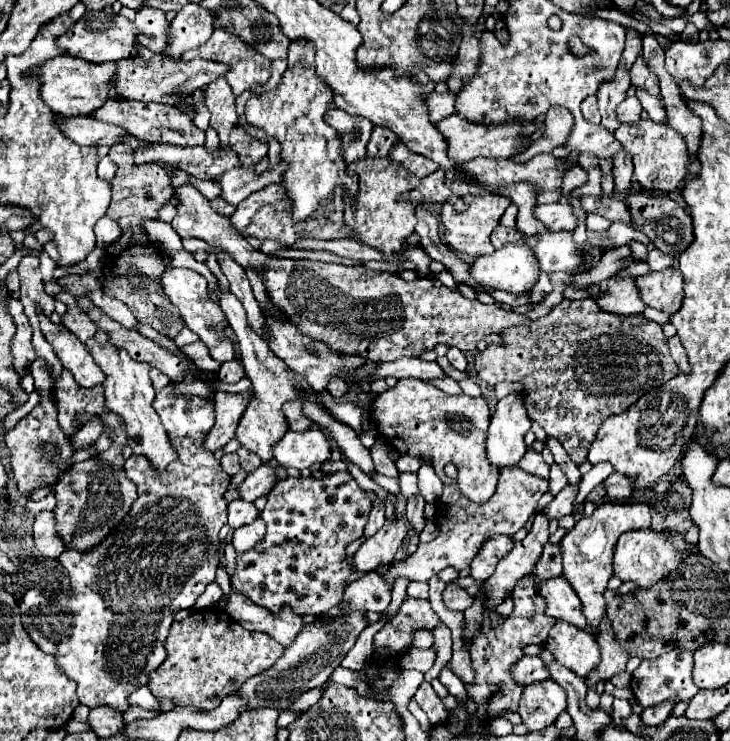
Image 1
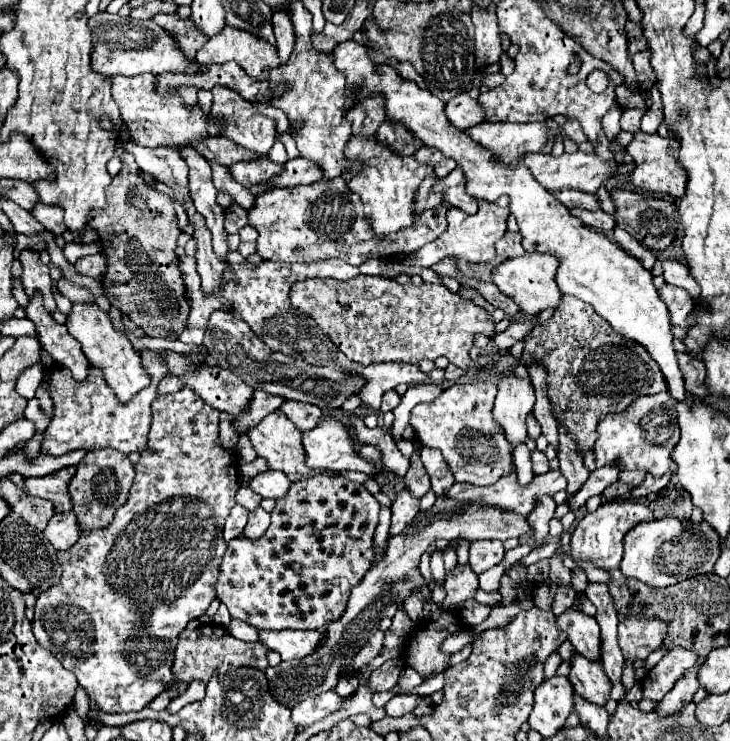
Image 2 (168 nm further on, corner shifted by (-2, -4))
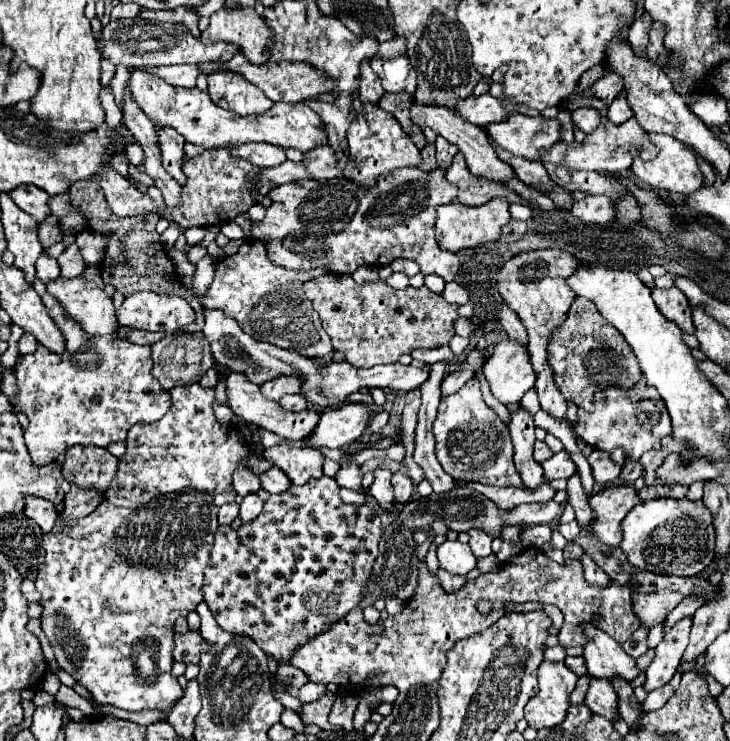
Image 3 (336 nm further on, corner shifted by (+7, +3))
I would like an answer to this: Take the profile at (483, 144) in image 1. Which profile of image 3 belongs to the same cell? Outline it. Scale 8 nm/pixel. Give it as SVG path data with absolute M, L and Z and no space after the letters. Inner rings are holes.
M519 112L511 114L503 122L483 126L483 130L499 148L527 160L539 160L541 150L559 142L557 120L547 120L543 116L531 118Z

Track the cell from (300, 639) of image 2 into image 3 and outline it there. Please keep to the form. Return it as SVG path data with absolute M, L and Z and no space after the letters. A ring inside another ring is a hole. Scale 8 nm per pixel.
M525 548L497 572L481 574L475 582L467 582L459 592L453 594L447 594L439 580L427 572L425 562L421 562L419 586L415 596L405 602L401 614L389 616L385 622L371 626L363 620L363 612L353 608L345 618L341 618L341 622L335 622L329 630L325 630L325 634L317 634L317 638L311 638L305 642L305 646L299 646L289 662L301 668L313 682L335 682L343 686L343 690L351 692L385 684L393 684L401 692L417 684L429 686L439 680L445 668L445 654L461 638L473 636L495 624L503 616L505 602L523 604L529 600L553 604L563 612L565 624L559 630L561 646L583 646L585 636L581 634L579 624L591 622L593 614L603 616L599 628L619 644L623 644L639 628L639 620L631 612L631 590L627 586L609 582L607 588L599 590L585 582L579 560L565 560L565 564L557 564L547 558L541 548ZM479 600L491 600L493 610L489 614L481 614L477 610Z

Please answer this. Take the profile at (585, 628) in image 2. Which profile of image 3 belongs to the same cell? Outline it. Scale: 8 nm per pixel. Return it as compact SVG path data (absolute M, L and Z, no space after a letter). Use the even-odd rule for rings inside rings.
M581 624L581 634L585 634L583 660L587 664L587 672L595 678L623 676L625 680L633 680L639 674L635 658L631 658L619 642L615 642L609 634L593 624Z

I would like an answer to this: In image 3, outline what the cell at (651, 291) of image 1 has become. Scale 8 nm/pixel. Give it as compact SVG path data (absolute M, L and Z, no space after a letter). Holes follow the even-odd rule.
M653 288L653 300L657 304L657 308L661 310L661 314L669 320L673 320L683 332L693 334L693 322L691 322L691 306L685 298L685 294L681 294L681 290L677 288L667 288L667 290L659 290Z

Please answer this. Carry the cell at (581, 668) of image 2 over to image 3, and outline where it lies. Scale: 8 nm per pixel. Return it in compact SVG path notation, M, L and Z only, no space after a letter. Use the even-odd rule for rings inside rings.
M589 678L589 688L585 694L585 706L589 706L589 710L605 716L607 720L611 720L617 714L617 694L611 686L609 680L605 678Z

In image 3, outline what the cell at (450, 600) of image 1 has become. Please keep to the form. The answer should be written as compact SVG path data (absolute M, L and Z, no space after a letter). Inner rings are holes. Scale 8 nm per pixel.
M443 542L439 548L437 548L437 558L439 558L439 566L451 574L457 574L457 576L467 576L475 564L477 564L477 558L473 556L469 544L461 544L461 542Z

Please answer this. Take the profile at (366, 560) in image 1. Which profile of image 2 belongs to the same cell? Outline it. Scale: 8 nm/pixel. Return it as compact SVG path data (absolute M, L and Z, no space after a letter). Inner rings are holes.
M402 489L396 495L396 501L392 503L392 525L390 533L400 533L420 511L420 499L410 495L408 489Z

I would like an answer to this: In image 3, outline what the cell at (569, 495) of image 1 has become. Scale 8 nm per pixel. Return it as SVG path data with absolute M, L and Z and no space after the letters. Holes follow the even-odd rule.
M617 448L615 452L601 452L601 450L593 450L593 454L587 458L593 470L593 478L597 484L607 484L613 482L619 472L621 466L625 464L625 454L621 448Z

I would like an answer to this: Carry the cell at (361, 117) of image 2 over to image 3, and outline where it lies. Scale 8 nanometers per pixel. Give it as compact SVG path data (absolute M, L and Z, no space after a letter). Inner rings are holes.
M365 60L361 64L361 74L359 74L359 100L363 104L377 104L379 98L381 98L381 92L383 92L383 86L381 86L381 80L379 76L371 70L369 66L369 60Z

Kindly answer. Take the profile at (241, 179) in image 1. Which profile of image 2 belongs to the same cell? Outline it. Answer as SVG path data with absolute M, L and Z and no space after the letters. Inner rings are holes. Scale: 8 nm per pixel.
M304 157L290 159L284 165L284 173L274 177L272 183L276 187L296 187L296 185L312 185L318 183L324 177L324 171L314 161L308 161Z

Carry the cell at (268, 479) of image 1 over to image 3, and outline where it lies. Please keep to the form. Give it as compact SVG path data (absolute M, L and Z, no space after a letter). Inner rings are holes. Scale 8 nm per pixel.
M275 466L265 470L265 474L261 474L259 478L261 478L261 488L267 490L269 494L281 494L291 486L287 474Z

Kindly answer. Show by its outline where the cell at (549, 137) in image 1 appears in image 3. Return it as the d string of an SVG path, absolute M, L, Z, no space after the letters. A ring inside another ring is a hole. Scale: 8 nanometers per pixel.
M581 106L571 112L573 124L583 132L593 132L599 126L599 112L591 106Z

